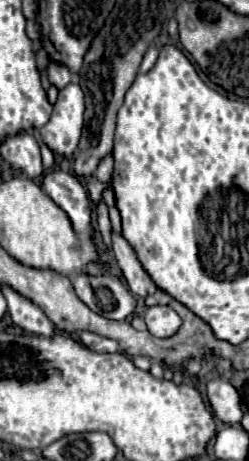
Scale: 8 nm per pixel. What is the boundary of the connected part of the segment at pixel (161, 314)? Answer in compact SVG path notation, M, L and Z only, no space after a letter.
M161 305L147 307L143 319L147 323L149 333L155 337L171 337L181 327L181 317L171 307L161 307Z

